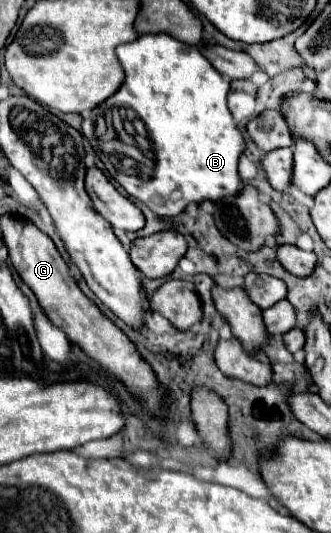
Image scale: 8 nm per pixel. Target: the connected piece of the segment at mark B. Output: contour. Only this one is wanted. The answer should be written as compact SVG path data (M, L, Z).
M150 33L140 35L132 43L124 43L116 47L116 57L124 69L124 83L120 89L98 105L88 119L84 119L82 129L84 135L94 139L94 119L104 116L113 107L130 107L136 115L146 123L146 131L156 149L156 175L154 179L140 179L136 175L122 175L114 171L112 177L128 191L128 195L136 197L144 205L148 205L160 217L174 217L186 209L190 201L218 201L222 197L234 195L240 187L238 183L238 157L244 151L244 139L232 121L232 115L226 105L226 95L230 83L222 79L222 75L210 65L210 61L192 45L174 39L168 33Z

